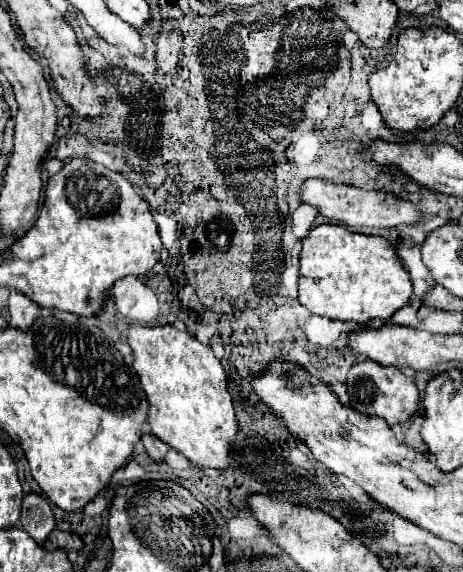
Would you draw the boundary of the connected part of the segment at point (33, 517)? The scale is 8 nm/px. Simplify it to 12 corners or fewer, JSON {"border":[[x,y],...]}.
{"border":[[41,495],[21,505],[21,527],[41,545],[55,515]]}

